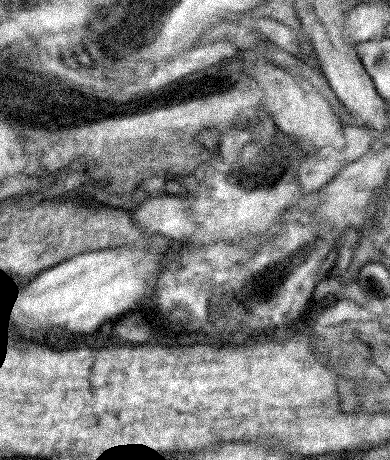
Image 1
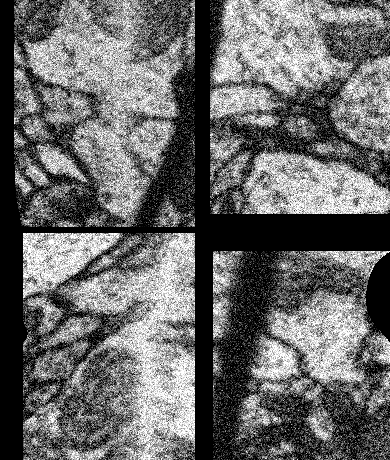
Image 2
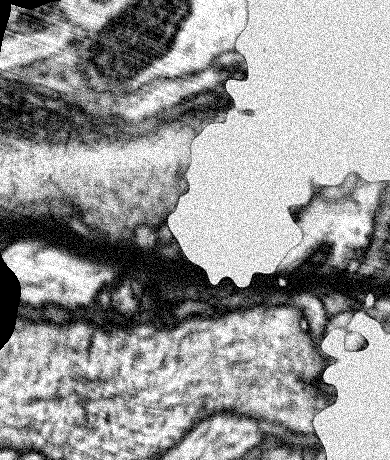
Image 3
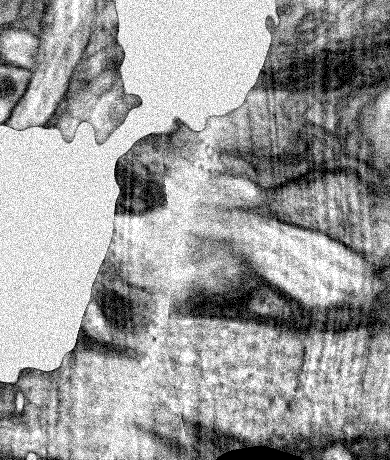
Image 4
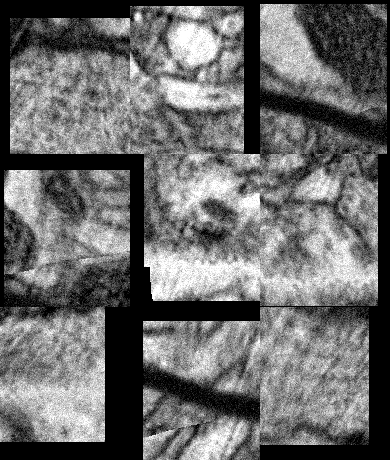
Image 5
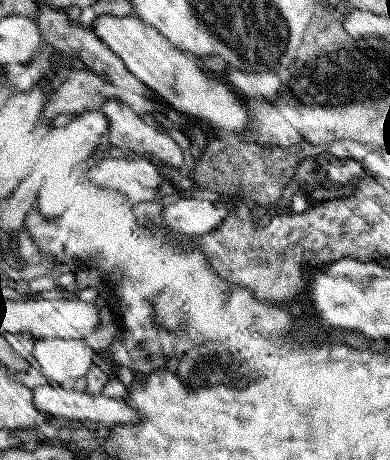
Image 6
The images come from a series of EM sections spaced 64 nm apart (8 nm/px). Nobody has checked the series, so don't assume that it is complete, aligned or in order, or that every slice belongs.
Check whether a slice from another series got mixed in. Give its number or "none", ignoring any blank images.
2

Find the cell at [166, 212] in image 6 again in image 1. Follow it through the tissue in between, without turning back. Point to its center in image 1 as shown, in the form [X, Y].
[165, 214]

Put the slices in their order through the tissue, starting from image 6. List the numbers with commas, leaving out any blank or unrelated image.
6, 5, 3, 1, 4

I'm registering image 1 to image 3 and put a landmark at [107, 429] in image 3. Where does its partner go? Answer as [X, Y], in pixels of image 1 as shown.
[118, 423]

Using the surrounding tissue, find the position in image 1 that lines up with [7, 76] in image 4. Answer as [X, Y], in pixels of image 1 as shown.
[381, 49]

